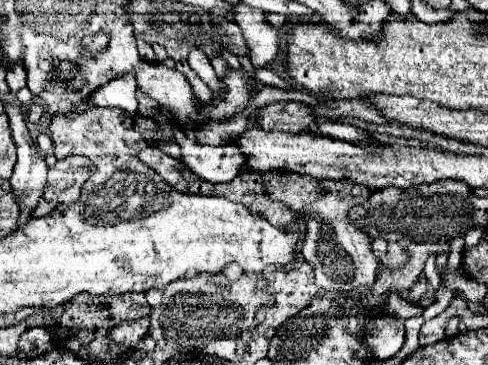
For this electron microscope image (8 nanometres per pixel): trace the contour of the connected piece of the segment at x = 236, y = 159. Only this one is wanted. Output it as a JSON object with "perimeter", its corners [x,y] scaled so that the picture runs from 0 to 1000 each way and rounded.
{"perimeter":[[[393,364],[361,370],[361,392],[369,397],[369,425],[385,463],[430,501],[475,496],[508,436],[480,392],[455,392],[447,403],[410,397]]]}

